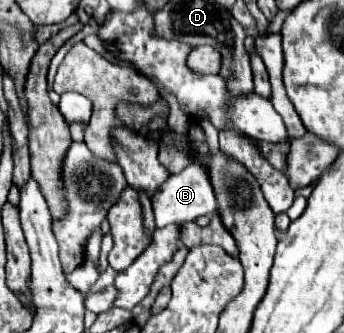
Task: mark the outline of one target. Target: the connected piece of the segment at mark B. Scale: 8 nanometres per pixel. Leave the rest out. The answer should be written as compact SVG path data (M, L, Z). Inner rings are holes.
M186 166L182 172L170 176L162 184L158 194L154 194L152 200L154 200L152 208L156 216L156 228L164 228L168 224L186 224L200 216L212 216L216 212L216 200L214 200L212 186L208 182L204 168L200 166Z

